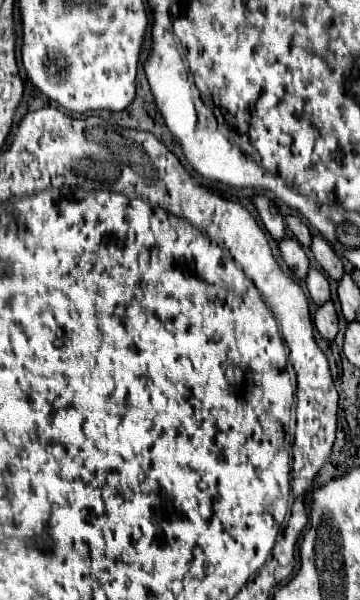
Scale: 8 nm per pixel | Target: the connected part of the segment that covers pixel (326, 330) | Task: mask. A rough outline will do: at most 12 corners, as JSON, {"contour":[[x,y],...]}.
{"contour":[[331,300],[315,312],[315,328],[335,340],[337,312]]}

